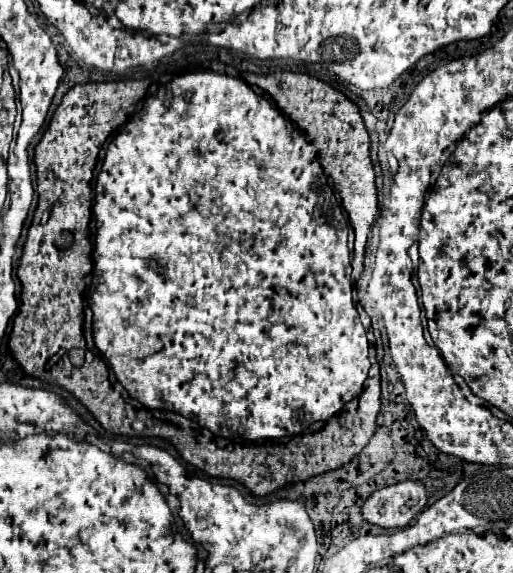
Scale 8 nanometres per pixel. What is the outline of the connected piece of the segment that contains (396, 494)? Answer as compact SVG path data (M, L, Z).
M404 480L374 490L362 504L362 516L370 524L382 528L404 528L424 510L426 502L428 496L424 486Z

